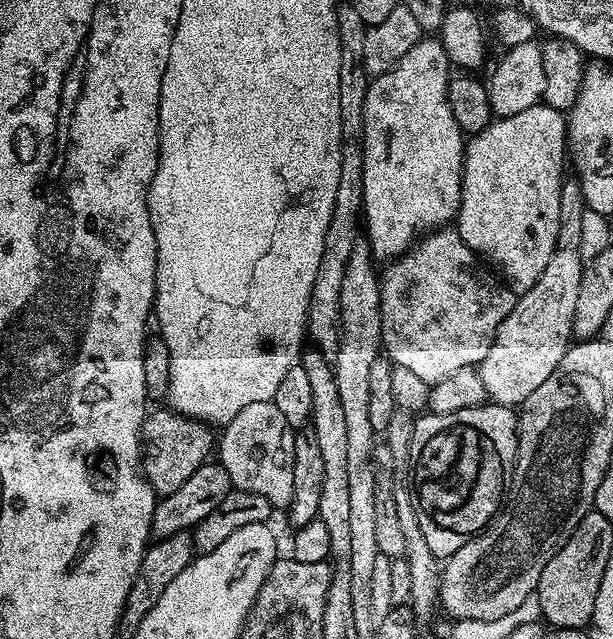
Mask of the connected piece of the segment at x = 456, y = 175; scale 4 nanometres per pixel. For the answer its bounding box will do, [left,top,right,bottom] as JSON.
[362,38,467,262]

